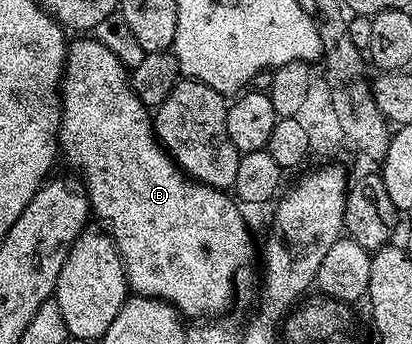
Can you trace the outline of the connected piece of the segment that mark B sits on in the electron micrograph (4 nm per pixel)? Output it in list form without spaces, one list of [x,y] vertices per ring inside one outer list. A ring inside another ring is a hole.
[[[78,38],[75,44],[73,41],[69,45],[66,53],[66,70],[62,73],[62,121],[58,127],[58,147],[61,159],[63,161],[66,159],[82,175],[80,180],[84,185],[86,197],[90,200],[93,219],[95,221],[98,219],[103,224],[99,225],[113,238],[114,244],[118,248],[122,265],[126,271],[129,291],[139,296],[150,296],[153,300],[163,300],[166,304],[173,304],[183,317],[191,316],[189,319],[194,322],[201,321],[203,318],[221,317],[225,313],[222,311],[230,304],[230,283],[237,278],[241,268],[248,267],[254,260],[254,240],[250,237],[250,228],[246,225],[245,218],[242,217],[241,210],[243,211],[243,209],[225,191],[209,188],[206,184],[191,180],[171,160],[169,152],[163,149],[162,145],[158,143],[158,137],[154,135],[151,113],[134,92],[127,67],[122,64],[116,54],[112,54],[111,50],[108,50],[95,38]]]

